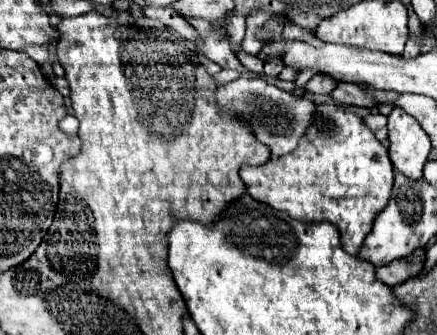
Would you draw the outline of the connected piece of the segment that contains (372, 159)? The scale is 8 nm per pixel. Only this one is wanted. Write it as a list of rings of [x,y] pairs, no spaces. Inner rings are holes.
[[[319,105],[307,133],[301,137],[297,149],[287,157],[267,161],[263,167],[241,167],[241,179],[247,185],[247,193],[271,205],[277,211],[285,211],[297,221],[319,223],[329,221],[341,233],[341,245],[349,255],[357,255],[365,237],[373,229],[375,217],[387,207],[393,187],[393,165],[387,149],[377,141],[373,131],[351,111],[335,105]]]

